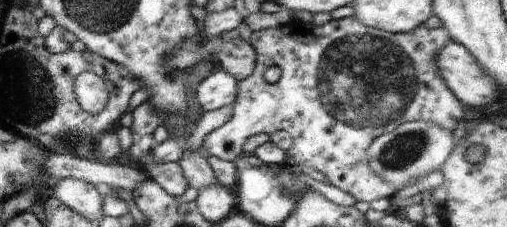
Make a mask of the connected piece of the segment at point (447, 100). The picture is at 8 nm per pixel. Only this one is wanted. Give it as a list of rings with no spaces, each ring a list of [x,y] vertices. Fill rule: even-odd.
[[[353,17],[332,19],[330,22],[326,22],[320,26],[314,25],[314,23],[303,23],[289,19],[289,21],[282,26],[251,32],[250,43],[256,51],[255,67],[250,76],[246,76],[246,78],[238,82],[237,98],[234,100],[234,114],[228,122],[207,134],[203,140],[208,154],[222,160],[241,164],[244,156],[243,146],[247,138],[258,133],[270,135],[272,132],[276,132],[276,130],[286,130],[293,140],[289,161],[297,168],[308,166],[308,168],[312,168],[312,170],[318,170],[320,174],[325,174],[328,184],[332,184],[332,186],[340,188],[342,192],[354,196],[357,201],[371,203],[373,200],[380,200],[382,198],[391,199],[395,196],[398,188],[394,188],[392,184],[384,182],[384,180],[382,180],[378,174],[374,174],[374,172],[370,170],[370,166],[368,166],[368,154],[366,154],[366,150],[368,150],[370,144],[374,142],[374,138],[380,136],[380,134],[384,134],[384,132],[392,132],[394,128],[398,128],[402,123],[417,120],[434,122],[434,124],[444,126],[444,130],[454,132],[459,123],[462,122],[462,120],[464,121],[468,110],[458,98],[455,98],[454,94],[450,92],[450,88],[444,84],[444,80],[442,80],[440,74],[438,74],[438,70],[440,70],[440,68],[438,68],[440,50],[442,50],[446,44],[454,43],[454,40],[450,38],[450,34],[446,32],[446,28],[443,27],[429,29],[426,28],[426,26],[421,26],[405,33],[390,33],[376,28],[368,28],[368,26],[360,24],[360,22]],[[270,66],[281,70],[281,77],[279,77],[275,83],[268,83],[264,78],[264,74]]]

